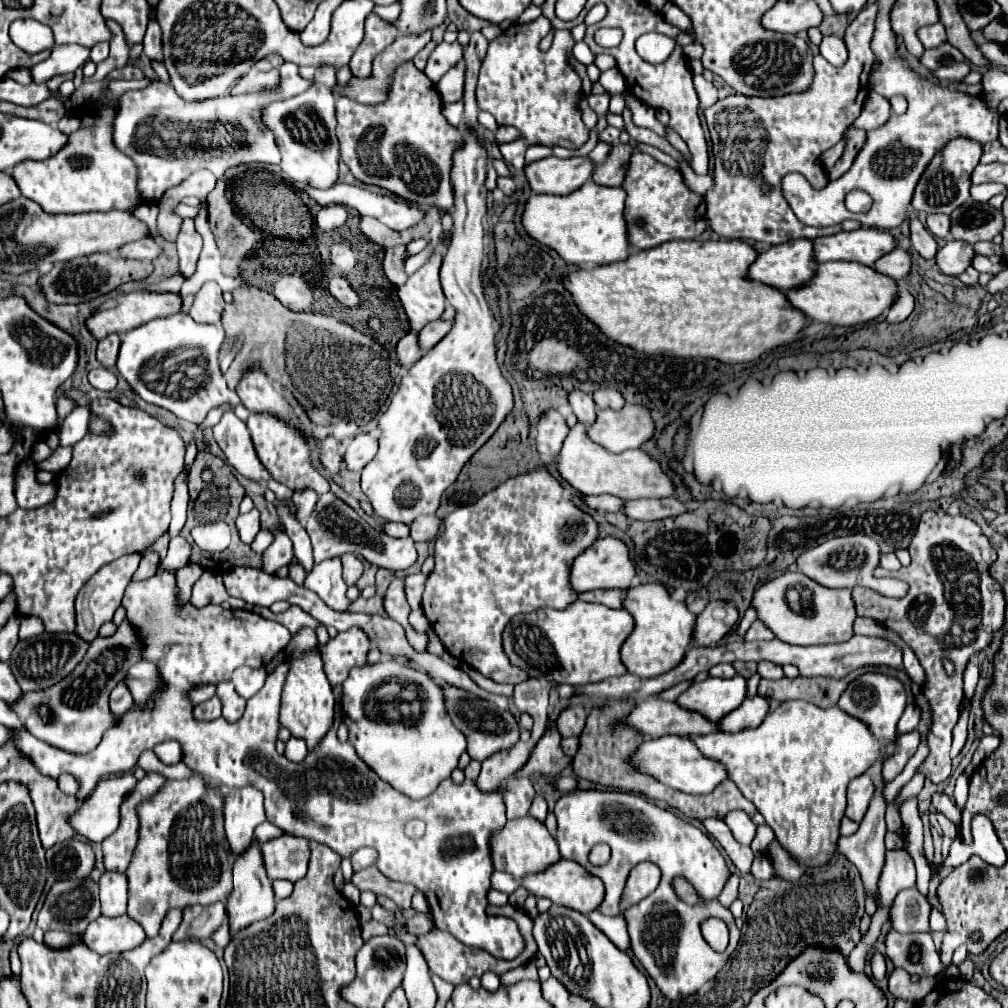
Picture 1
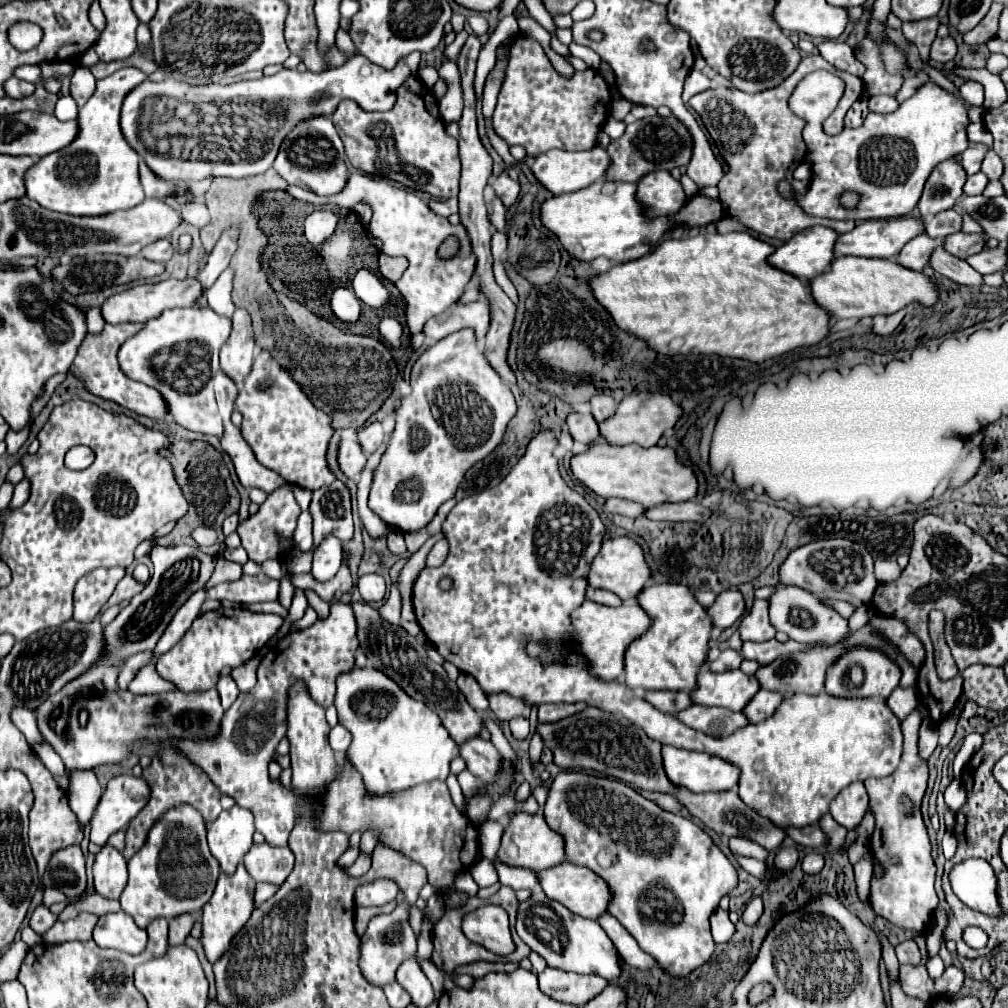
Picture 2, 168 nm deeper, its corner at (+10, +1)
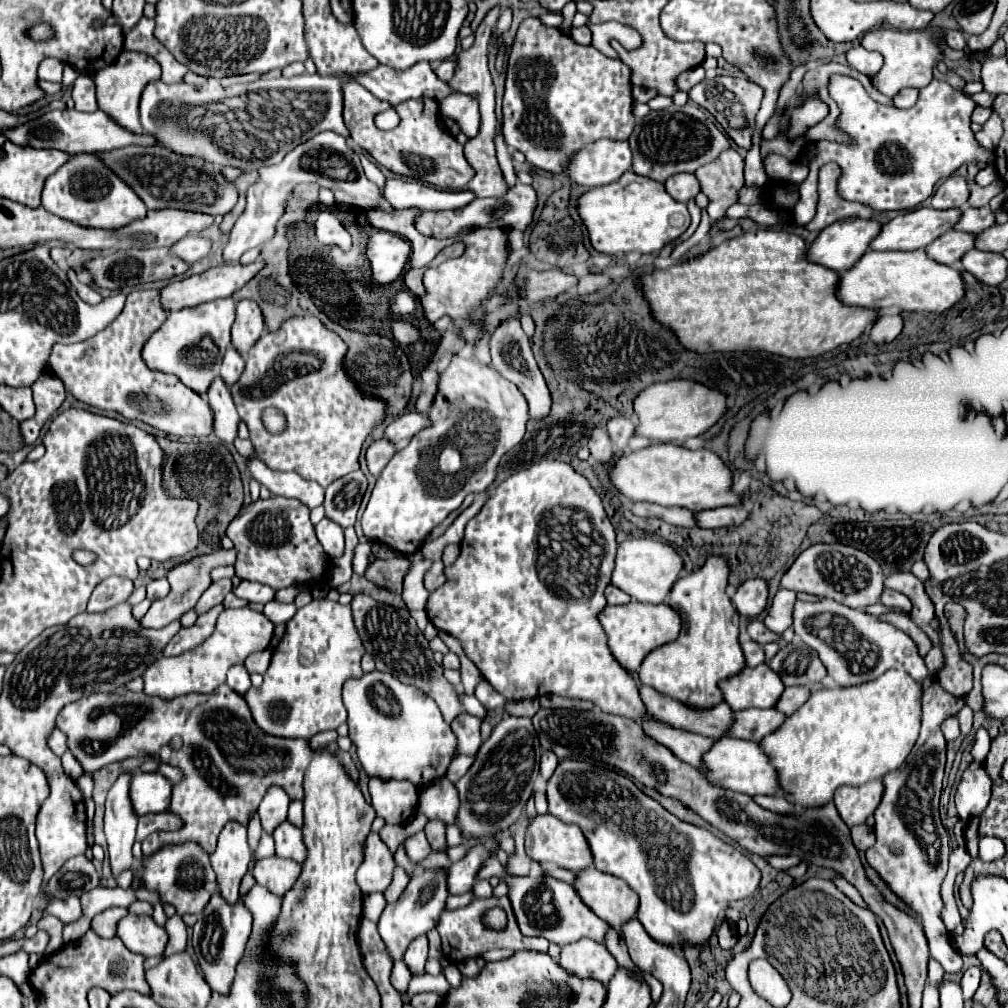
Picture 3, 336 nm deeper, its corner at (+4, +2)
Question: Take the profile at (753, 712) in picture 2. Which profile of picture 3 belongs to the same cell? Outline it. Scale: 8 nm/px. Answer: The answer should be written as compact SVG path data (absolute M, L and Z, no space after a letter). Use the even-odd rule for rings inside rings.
M787 687L777 703L777 709L783 711L785 715L793 715L809 699L809 693L811 691L805 687Z

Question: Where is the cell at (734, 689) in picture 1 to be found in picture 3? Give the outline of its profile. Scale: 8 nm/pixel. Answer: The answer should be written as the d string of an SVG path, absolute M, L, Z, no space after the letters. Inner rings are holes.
M767 663L759 667L745 667L739 675L721 683L725 701L733 711L745 711L751 707L771 709L785 691L783 681Z

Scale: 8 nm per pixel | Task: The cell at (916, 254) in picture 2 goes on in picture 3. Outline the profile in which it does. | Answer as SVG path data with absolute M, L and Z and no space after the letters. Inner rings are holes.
M949 231L949 235L943 235L943 237L959 237L959 239L953 239L953 241L933 241L931 245L925 247L927 255L939 263L945 263L945 265L951 265L955 269L961 269L961 257L975 249L975 239L977 235L971 235L971 233L965 233L965 231Z

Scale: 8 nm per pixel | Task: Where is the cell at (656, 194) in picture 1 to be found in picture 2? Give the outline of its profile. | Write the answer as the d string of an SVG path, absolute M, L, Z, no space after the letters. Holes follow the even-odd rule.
M657 170L637 182L637 202L649 218L657 218L677 214L687 202L687 196L681 182L669 170Z

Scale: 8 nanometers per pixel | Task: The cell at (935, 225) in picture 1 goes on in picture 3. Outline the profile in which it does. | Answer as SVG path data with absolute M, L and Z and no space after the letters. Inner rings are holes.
M981 207L981 209L965 209L955 229L969 233L983 233L991 225L995 225L993 211L989 207Z

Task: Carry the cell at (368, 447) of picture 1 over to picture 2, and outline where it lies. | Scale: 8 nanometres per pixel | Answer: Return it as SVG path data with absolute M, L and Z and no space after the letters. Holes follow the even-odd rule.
M373 422L373 424L367 424L363 426L359 432L357 432L357 440L361 444L361 450L365 450L367 456L371 456L385 440L385 434L383 434L383 428L379 422Z

